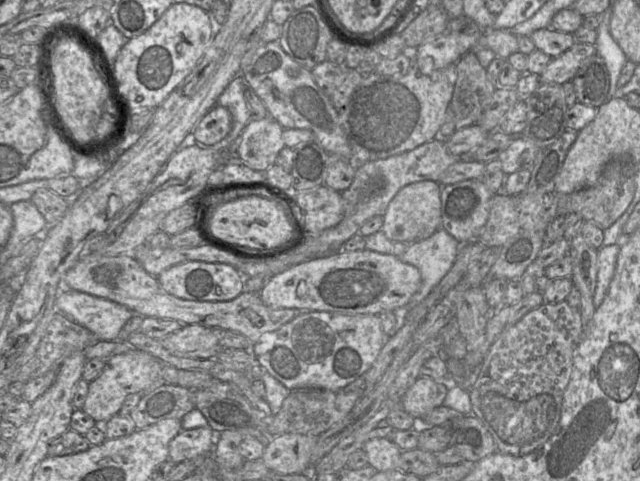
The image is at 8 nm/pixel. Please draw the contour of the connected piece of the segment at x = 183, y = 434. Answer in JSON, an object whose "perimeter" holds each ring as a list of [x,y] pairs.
{"perimeter":[[[210,427],[183,430],[169,444],[169,459],[180,464],[212,452],[215,432]]]}

